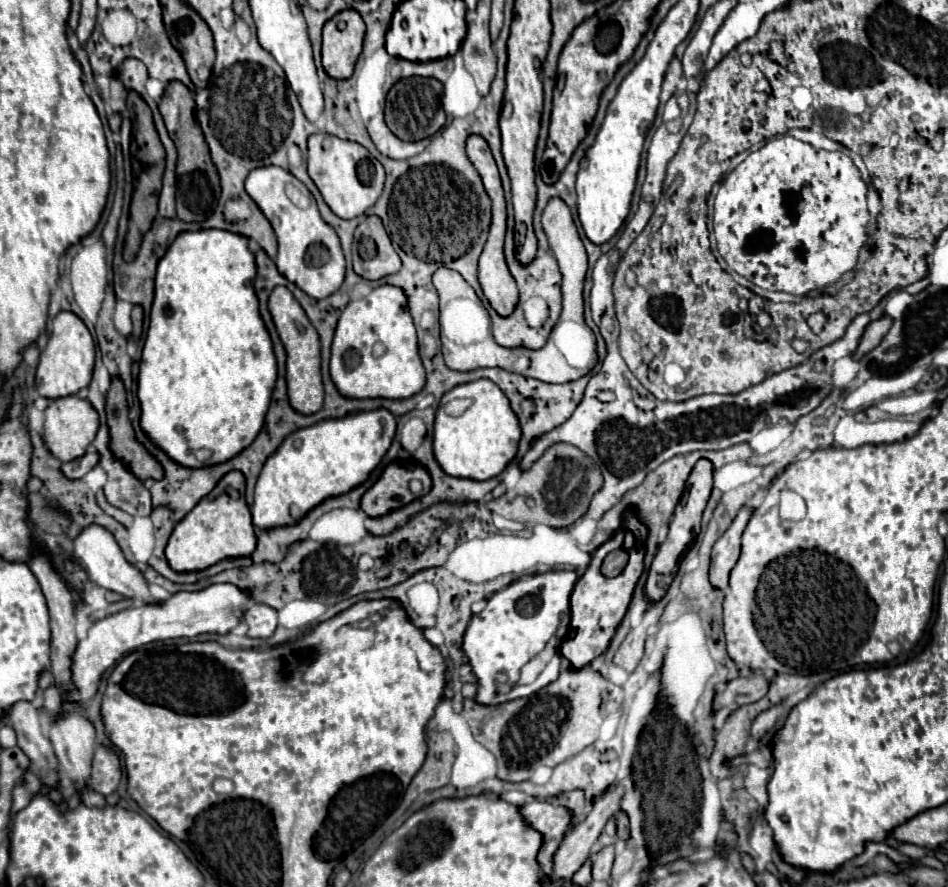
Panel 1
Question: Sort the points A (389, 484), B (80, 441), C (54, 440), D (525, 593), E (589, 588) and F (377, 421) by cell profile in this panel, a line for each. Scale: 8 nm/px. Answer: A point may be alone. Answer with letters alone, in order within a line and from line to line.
A
B C
D
E
F

